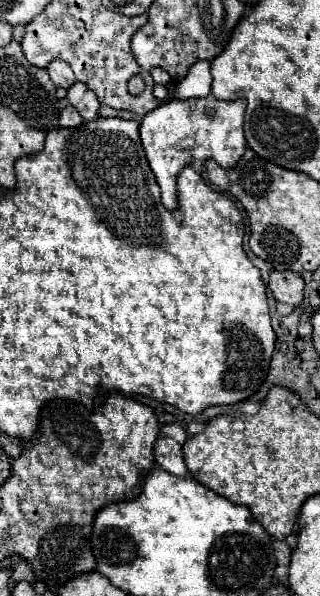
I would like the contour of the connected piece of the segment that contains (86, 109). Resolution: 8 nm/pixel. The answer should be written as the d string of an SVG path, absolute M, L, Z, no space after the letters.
M75 82L69 90L67 90L67 102L77 108L77 112L83 116L83 120L95 120L97 118L97 110L99 110L99 100L95 96L95 92L91 92L85 84Z

